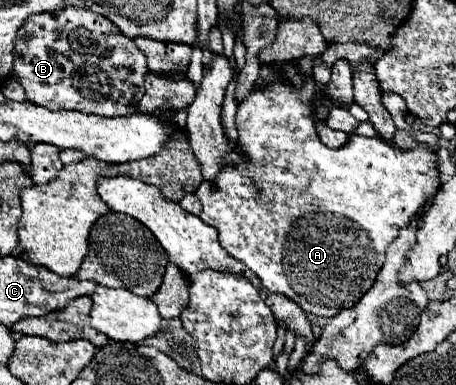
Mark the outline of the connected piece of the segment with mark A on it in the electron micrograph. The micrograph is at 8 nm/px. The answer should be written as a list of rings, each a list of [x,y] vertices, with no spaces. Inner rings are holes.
[[[304,57],[294,61],[302,74],[306,77],[306,85],[302,89],[292,87],[286,81],[268,81],[268,77],[260,76],[256,82],[255,89],[238,105],[238,113],[236,113],[236,127],[238,127],[238,153],[240,153],[240,165],[230,165],[230,167],[222,167],[220,173],[212,179],[212,181],[204,181],[198,189],[196,189],[196,197],[202,203],[202,221],[216,227],[222,239],[222,245],[226,247],[226,251],[230,251],[230,255],[238,261],[242,261],[248,269],[252,269],[260,281],[264,283],[264,287],[268,291],[274,293],[282,293],[290,299],[294,299],[306,313],[316,315],[316,317],[326,317],[332,319],[334,315],[338,315],[338,311],[348,309],[352,305],[356,305],[360,301],[360,297],[372,287],[382,263],[384,263],[384,251],[388,247],[388,243],[392,243],[398,237],[398,229],[406,227],[406,221],[410,221],[410,217],[418,211],[422,211],[426,207],[426,203],[430,203],[430,199],[436,195],[438,187],[440,187],[440,173],[436,171],[436,155],[432,151],[426,151],[424,147],[416,147],[416,149],[396,149],[390,147],[386,141],[382,139],[372,139],[372,137],[360,137],[360,135],[352,135],[342,147],[332,149],[326,147],[316,133],[314,127],[314,113],[312,113],[312,102],[316,93],[316,84],[313,79],[312,71],[310,71],[310,59],[312,57]]]

